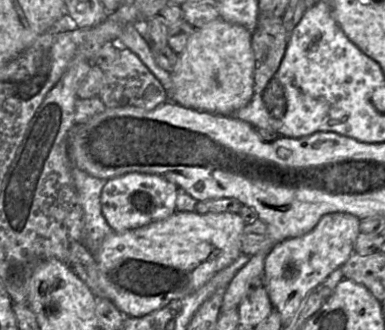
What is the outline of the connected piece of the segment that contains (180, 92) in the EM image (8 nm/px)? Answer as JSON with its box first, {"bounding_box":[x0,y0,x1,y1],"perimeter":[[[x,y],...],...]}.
{"bounding_box":[171,18,256,116],"perimeter":[[[217,18],[190,36],[171,72],[171,101],[197,111],[232,116],[245,107],[254,94],[256,66],[252,32],[245,27]]]}

